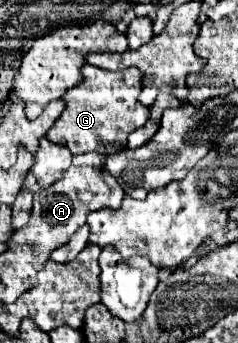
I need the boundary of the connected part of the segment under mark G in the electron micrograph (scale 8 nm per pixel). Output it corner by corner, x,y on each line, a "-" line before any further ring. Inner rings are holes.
91,64
83,66
85,82
67,90
67,94
63,96
67,106
47,132
47,138
51,142
65,142
71,154
99,152
107,156
125,150
127,136
151,118
151,110
137,100
137,96
141,94
141,78
135,80
129,72
131,68
123,72
112,72

